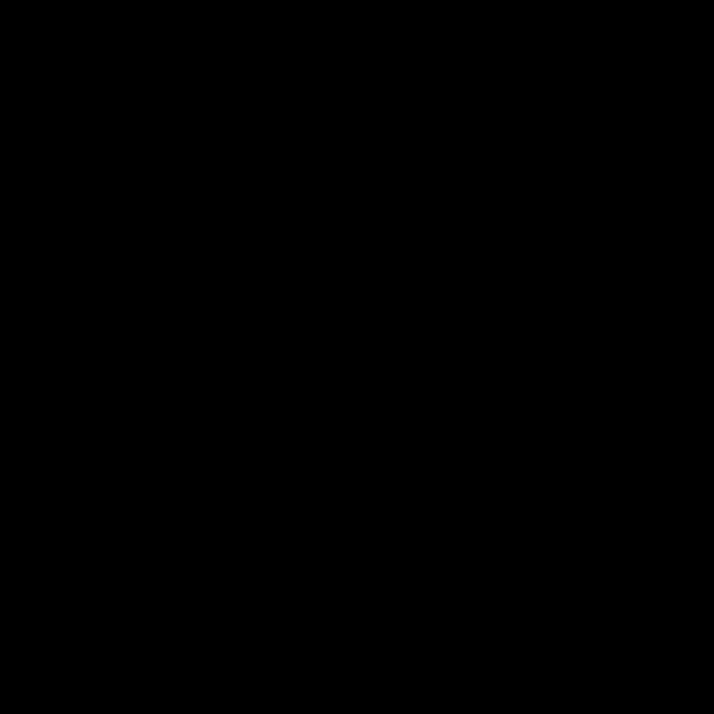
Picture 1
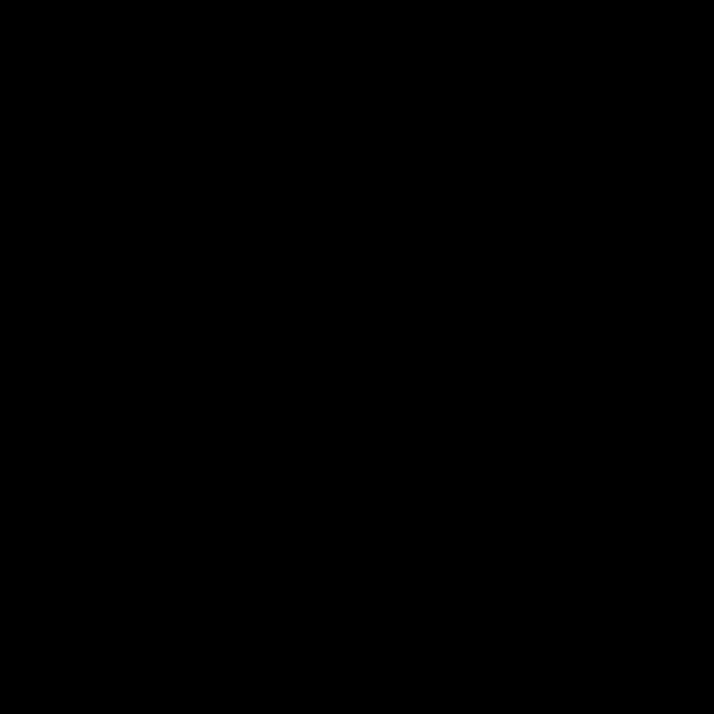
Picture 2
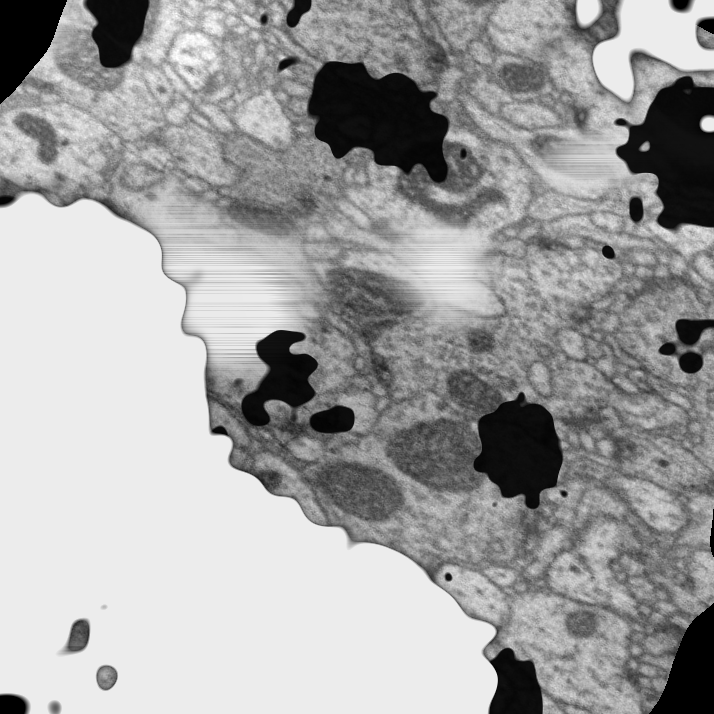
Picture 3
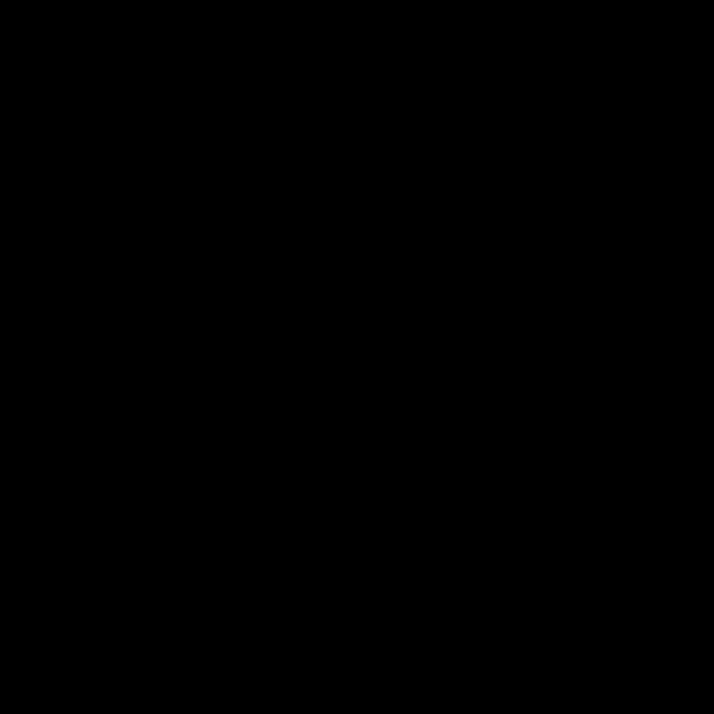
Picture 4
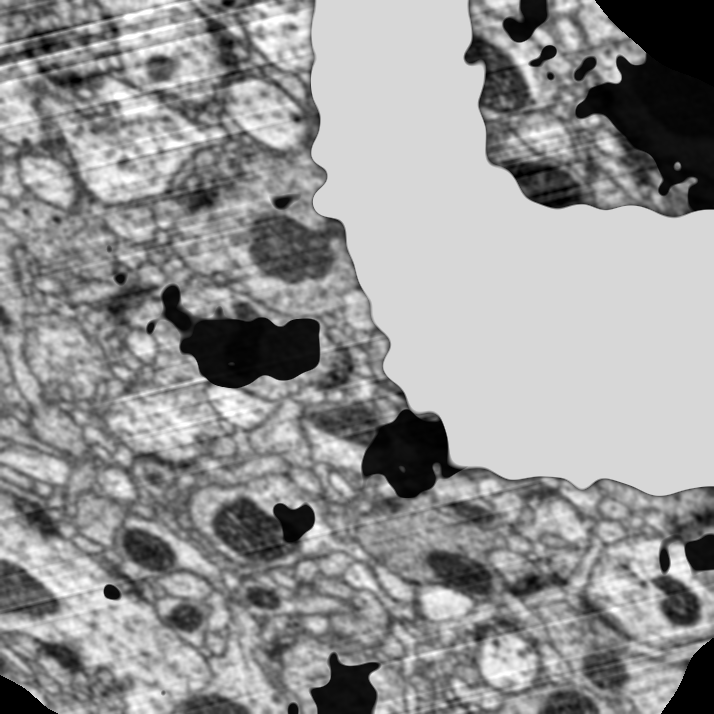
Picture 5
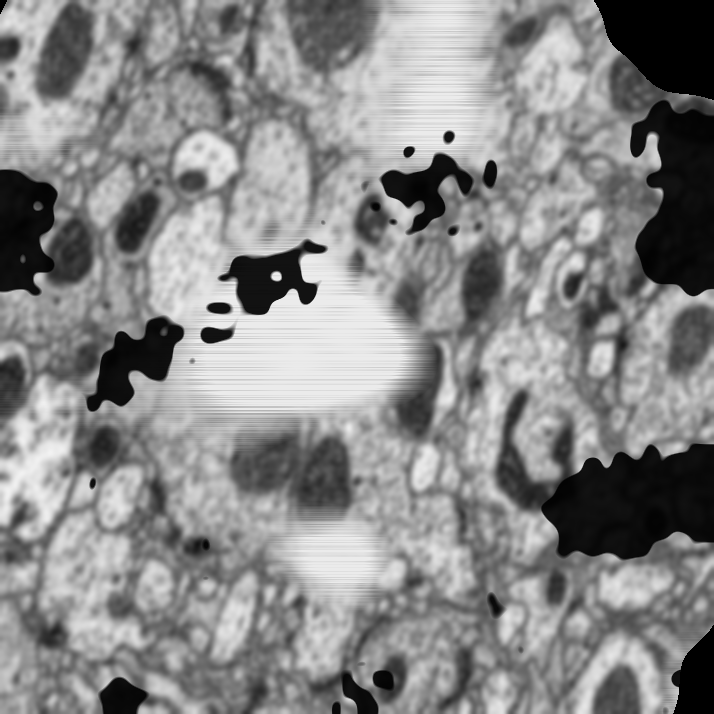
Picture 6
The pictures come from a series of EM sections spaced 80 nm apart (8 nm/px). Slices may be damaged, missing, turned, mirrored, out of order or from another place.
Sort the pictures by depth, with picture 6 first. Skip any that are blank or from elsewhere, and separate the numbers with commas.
6, 3, 5

